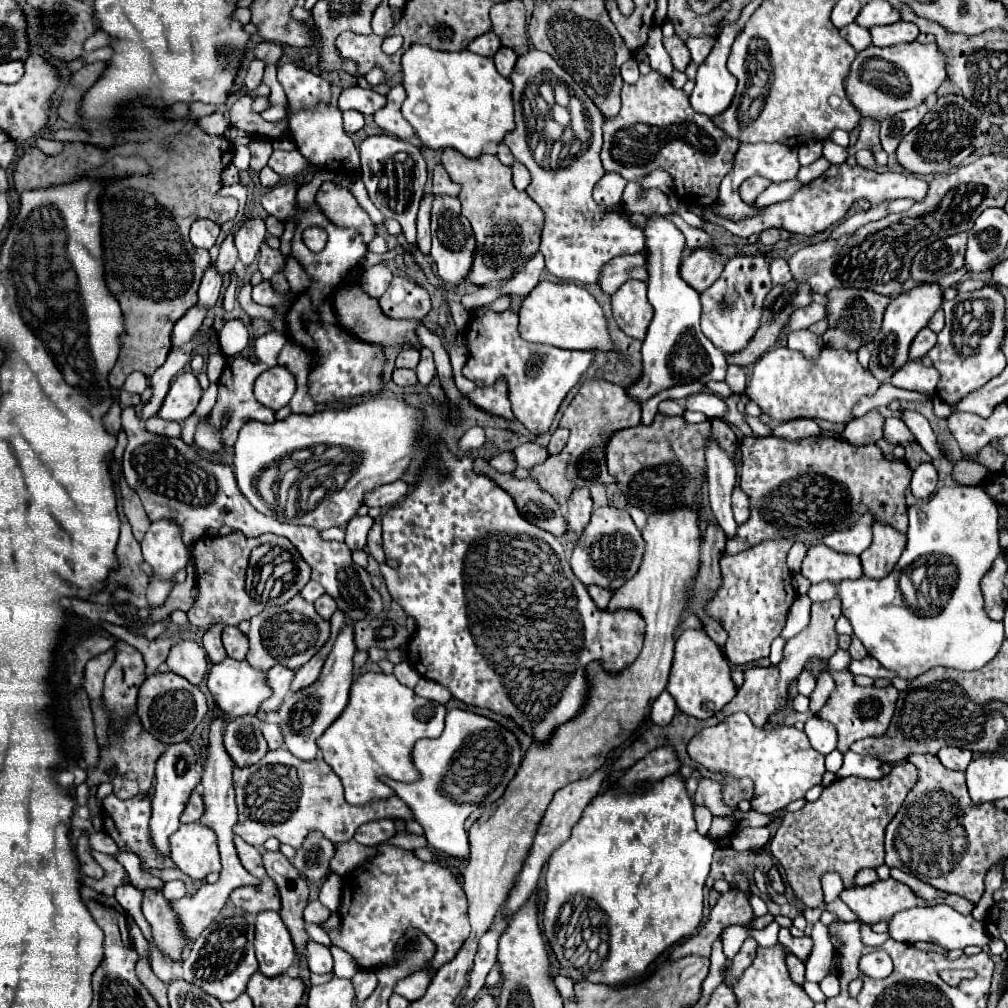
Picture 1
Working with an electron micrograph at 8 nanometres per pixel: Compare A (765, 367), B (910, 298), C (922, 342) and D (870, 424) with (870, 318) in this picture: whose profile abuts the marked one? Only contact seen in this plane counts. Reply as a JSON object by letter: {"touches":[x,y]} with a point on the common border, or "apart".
{"A":{"touches":[839,347]},"B":{"touches":[881,323]},"C":"apart","D":"apart"}

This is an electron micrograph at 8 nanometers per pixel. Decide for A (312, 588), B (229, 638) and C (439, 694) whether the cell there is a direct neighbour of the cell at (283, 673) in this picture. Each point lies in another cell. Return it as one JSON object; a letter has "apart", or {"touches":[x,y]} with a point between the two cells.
{"A":"apart","B":"apart","C":"apart"}

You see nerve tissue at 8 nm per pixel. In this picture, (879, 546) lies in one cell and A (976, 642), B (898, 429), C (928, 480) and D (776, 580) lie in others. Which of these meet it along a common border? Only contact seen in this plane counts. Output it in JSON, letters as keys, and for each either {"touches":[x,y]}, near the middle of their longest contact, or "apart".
{"A":{"touches":[893,567]},"B":"apart","C":"apart","D":"apart"}

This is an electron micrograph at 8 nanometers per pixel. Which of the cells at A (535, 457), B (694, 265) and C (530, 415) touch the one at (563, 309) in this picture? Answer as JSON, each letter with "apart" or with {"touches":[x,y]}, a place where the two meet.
{"A":"apart","B":"apart","C":{"touches":[545,343]}}

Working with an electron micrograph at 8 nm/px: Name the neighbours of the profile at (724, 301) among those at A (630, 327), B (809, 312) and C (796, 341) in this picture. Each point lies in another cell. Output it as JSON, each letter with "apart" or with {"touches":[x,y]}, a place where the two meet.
{"A":"apart","B":"apart","C":"apart"}

